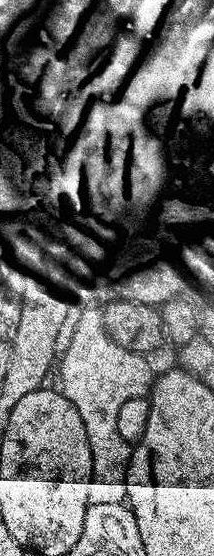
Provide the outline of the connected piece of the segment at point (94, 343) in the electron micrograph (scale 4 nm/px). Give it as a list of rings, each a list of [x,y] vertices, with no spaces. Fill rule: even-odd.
[[[82,309],[75,327],[74,337],[66,352],[59,355],[58,374],[60,370],[60,393],[74,404],[78,416],[82,416],[82,428],[86,428],[86,440],[90,440],[92,457],[92,475],[88,504],[118,504],[128,497],[126,476],[128,462],[132,459],[133,447],[122,436],[118,436],[118,412],[126,400],[143,398],[151,391],[154,381],[152,366],[147,357],[114,344],[102,324],[100,310]]]

